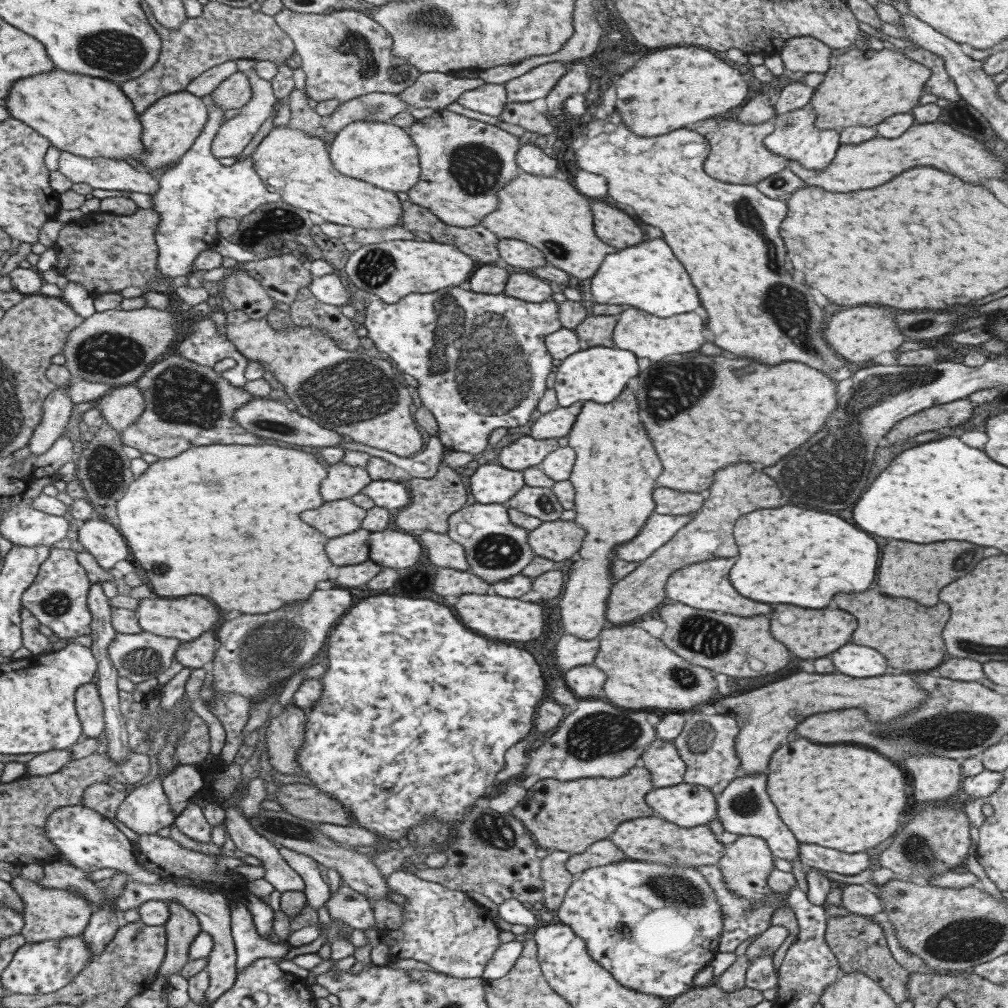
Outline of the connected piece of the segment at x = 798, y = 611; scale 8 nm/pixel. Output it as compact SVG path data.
M775 606L769 616L769 624L773 638L785 644L789 652L799 658L819 658L843 646L855 630L857 622L855 618L851 618L851 614L845 614L843 610L803 610L797 606Z

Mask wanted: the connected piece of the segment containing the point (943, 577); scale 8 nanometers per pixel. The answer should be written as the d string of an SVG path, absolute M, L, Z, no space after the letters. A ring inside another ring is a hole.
M891 540L883 546L881 560L879 560L879 572L877 572L877 586L881 586L883 594L891 594L893 597L913 598L923 606L937 604L939 590L953 582L955 578L961 578L967 574L979 560L983 558L981 546L971 546L969 542L935 542L935 544L913 544L913 542L899 542ZM907 558L905 568L901 560Z

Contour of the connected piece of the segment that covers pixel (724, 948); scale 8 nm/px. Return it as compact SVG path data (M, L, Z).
M701 865L695 871L699 871L705 877L705 881L713 889L713 893L715 893L717 902L720 905L723 932L721 932L719 942L717 942L717 952L733 952L747 938L761 935L766 928L769 928L769 919L773 912L782 907L781 902L783 902L783 898L775 896L773 891L769 891L761 901L747 901L745 897L739 897L739 895L731 893L731 890L727 889L725 883L723 883L717 865Z

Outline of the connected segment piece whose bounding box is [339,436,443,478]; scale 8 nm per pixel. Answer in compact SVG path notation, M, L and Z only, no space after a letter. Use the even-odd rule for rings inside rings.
M437 436L430 437L427 444L425 444L425 448L419 453L412 454L410 457L397 457L386 450L371 448L371 446L365 446L365 444L351 440L341 440L339 446L344 450L357 450L365 452L369 456L387 460L389 464L402 468L409 476L415 478L433 478L441 461L441 452L443 452L442 444Z

